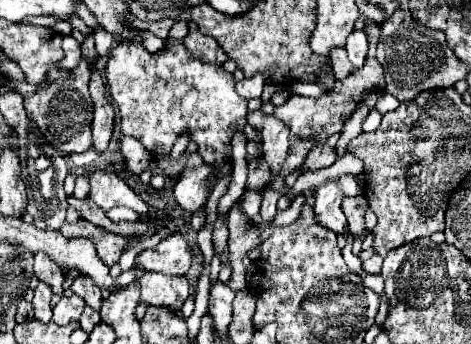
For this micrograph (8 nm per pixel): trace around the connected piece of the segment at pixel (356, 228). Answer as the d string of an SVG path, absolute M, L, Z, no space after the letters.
M363 196L343 198L343 202L341 202L341 210L349 220L349 230L355 234L355 242L353 242L355 256L361 254L361 242L363 242L363 234L365 234L365 210L367 208L369 208L369 202Z

